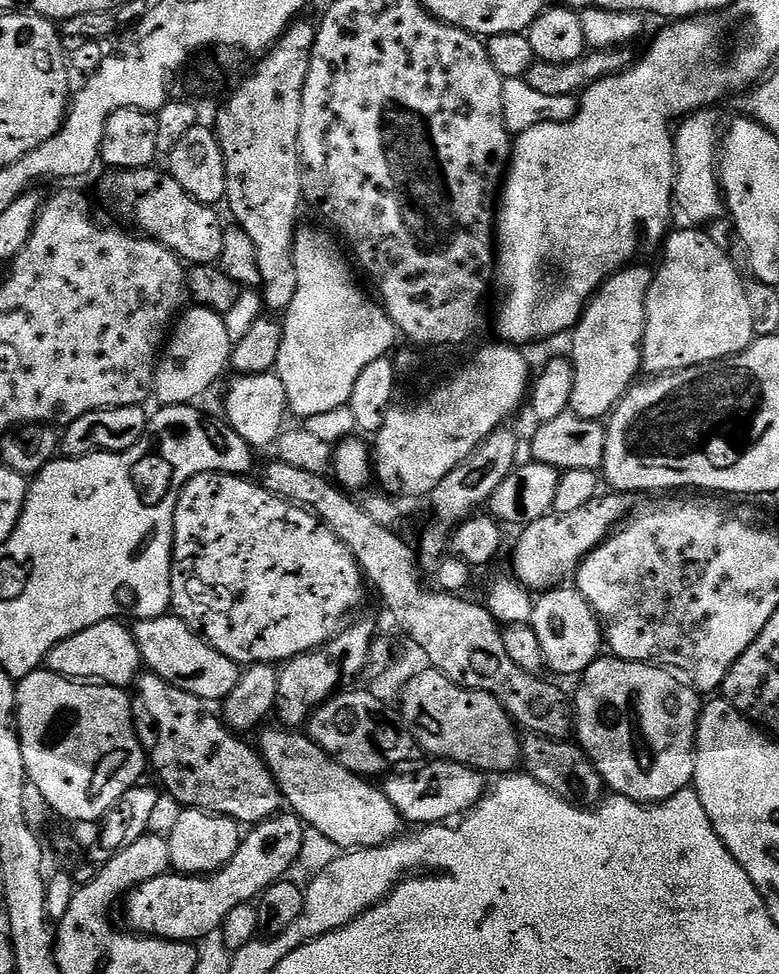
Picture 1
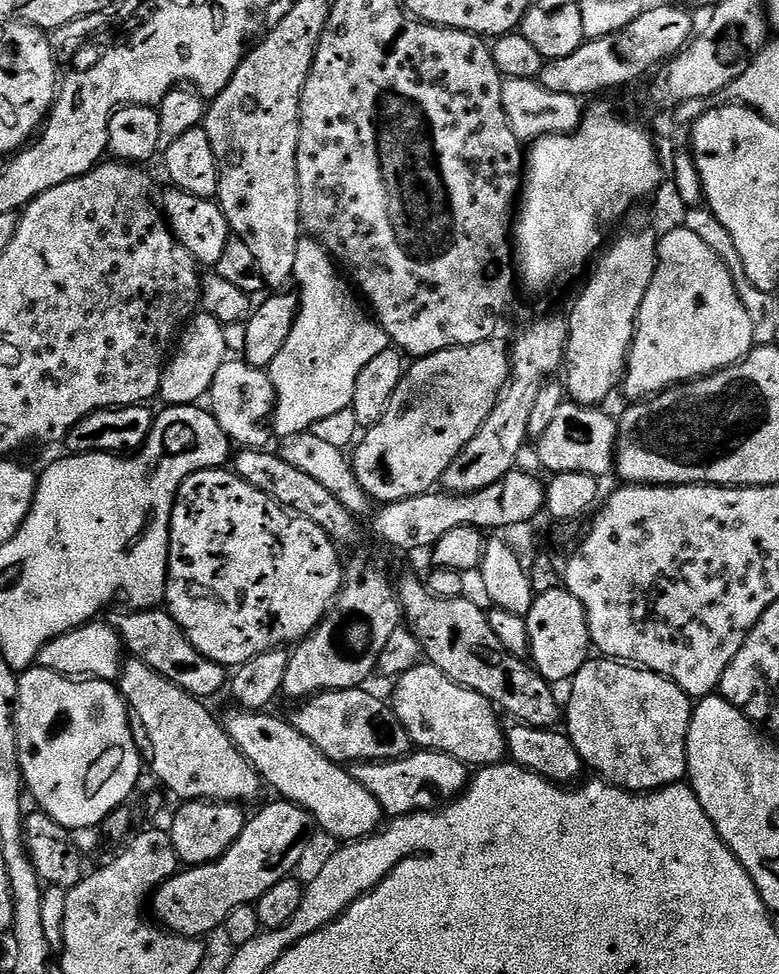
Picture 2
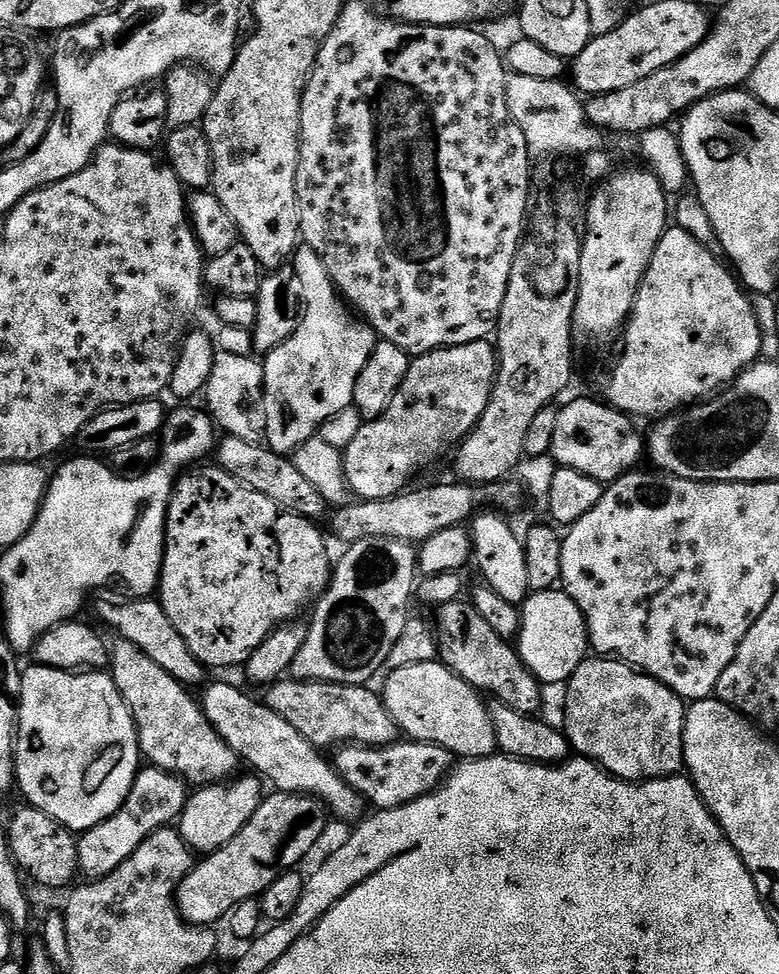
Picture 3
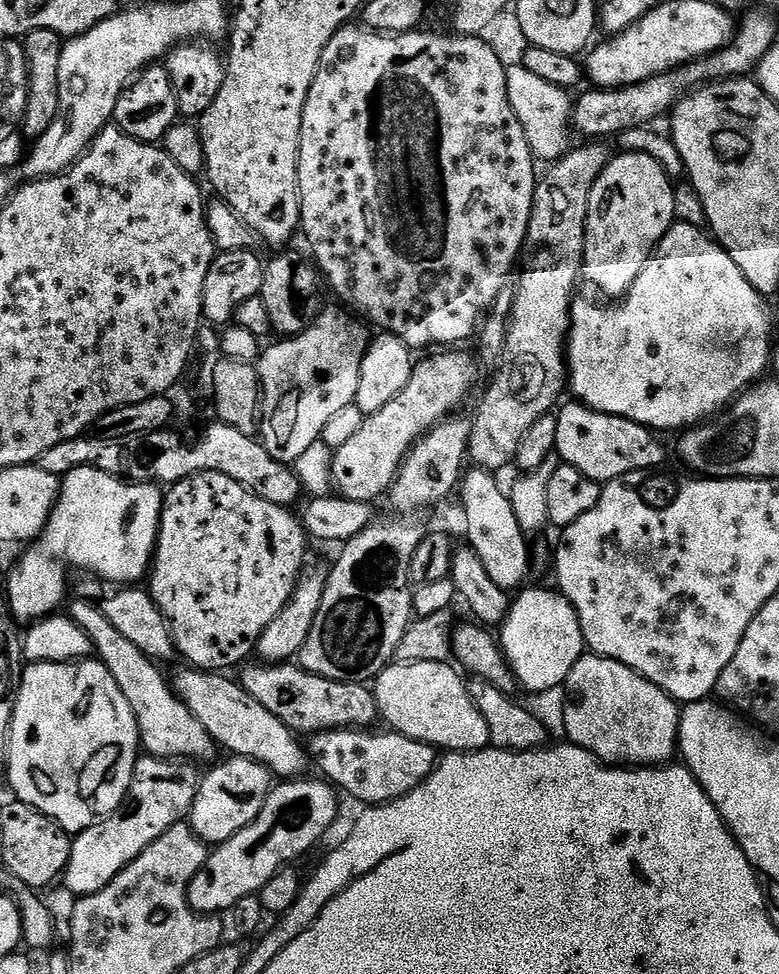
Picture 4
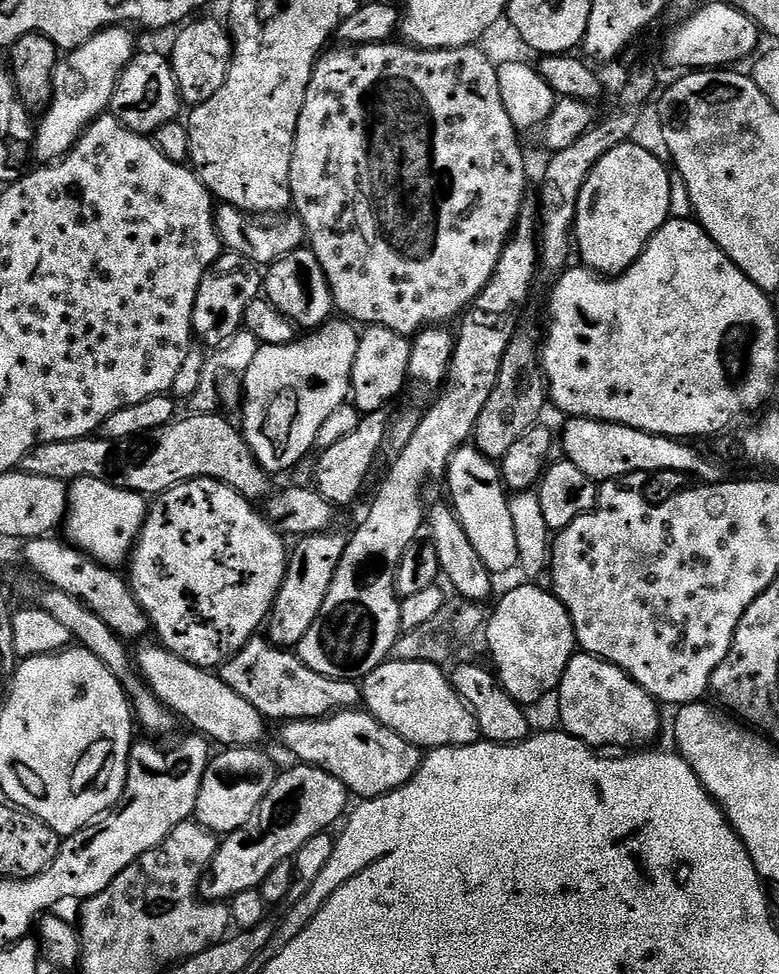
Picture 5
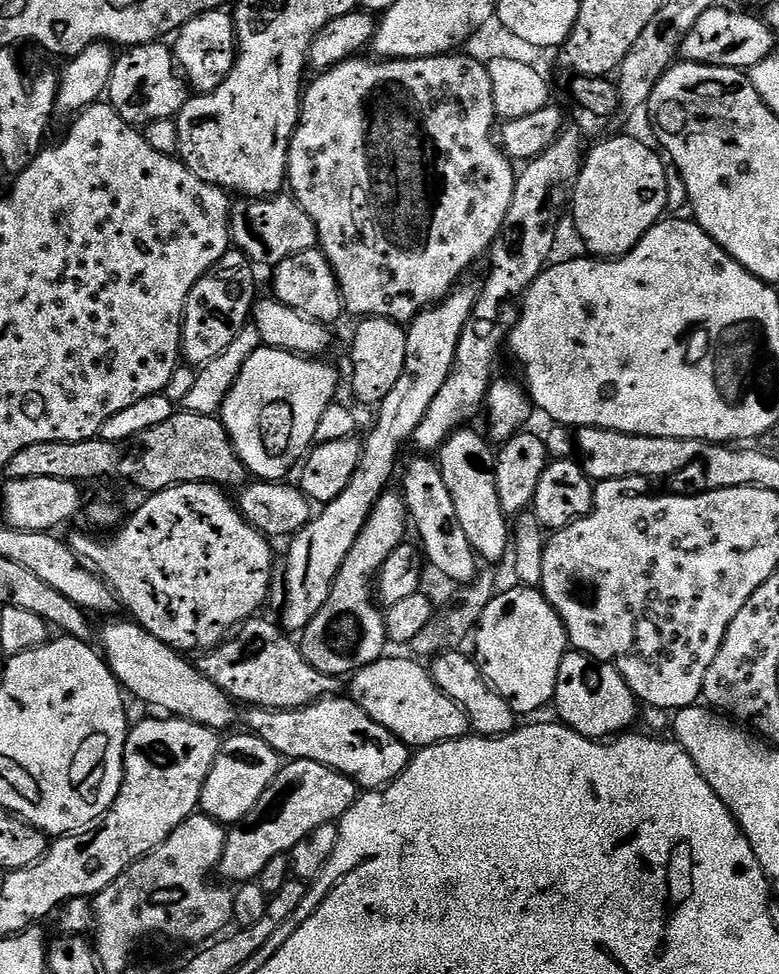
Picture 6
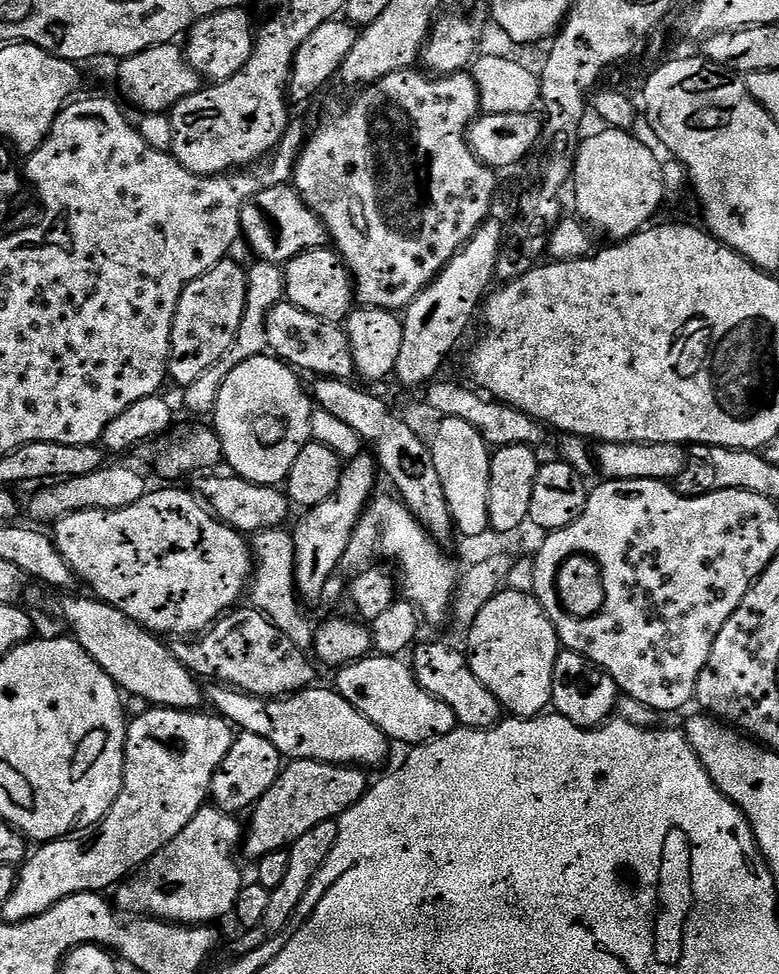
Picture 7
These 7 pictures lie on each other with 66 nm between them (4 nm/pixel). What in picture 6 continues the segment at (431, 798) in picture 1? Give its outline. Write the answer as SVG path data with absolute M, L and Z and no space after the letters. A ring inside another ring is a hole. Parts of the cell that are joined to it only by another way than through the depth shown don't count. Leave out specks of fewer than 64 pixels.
M337 694L305 708L276 710L275 708L249 707L248 724L253 733L266 742L276 753L289 761L309 760L322 766L330 766L356 783L360 790L383 790L393 784L406 770L410 749L393 732L386 730L366 710L362 710L351 698Z

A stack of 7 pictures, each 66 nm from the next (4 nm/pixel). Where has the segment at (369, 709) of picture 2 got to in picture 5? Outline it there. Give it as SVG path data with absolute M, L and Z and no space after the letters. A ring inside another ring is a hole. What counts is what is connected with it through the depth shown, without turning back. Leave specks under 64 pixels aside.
M267 638L248 640L240 652L225 661L218 674L234 694L242 694L268 722L321 720L334 712L355 709L362 700L362 688L357 681L326 678L326 674L310 670L295 651L278 648Z

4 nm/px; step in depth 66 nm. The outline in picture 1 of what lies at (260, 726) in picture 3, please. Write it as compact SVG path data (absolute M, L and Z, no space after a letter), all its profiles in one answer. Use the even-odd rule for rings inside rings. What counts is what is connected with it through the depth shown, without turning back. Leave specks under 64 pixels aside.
M265 727L259 733L260 744L258 751L264 758L264 765L272 771L272 777L280 787L280 795L292 806L291 811L304 821L309 829L312 828L320 836L325 836L332 844L337 844L340 850L359 850L361 848L381 848L389 844L402 832L402 821L398 810L394 810L394 802L386 798L386 794L375 783L369 782L365 777L355 776L346 766L336 760L331 760L321 748L315 744L311 736L297 734L283 727Z

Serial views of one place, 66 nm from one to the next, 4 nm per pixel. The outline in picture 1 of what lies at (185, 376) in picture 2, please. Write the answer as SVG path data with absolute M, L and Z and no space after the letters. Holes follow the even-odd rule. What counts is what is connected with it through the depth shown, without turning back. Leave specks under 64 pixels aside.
M192 306L192 309L190 308L177 319L162 349L160 363L156 366L154 396L155 399L160 399L159 403L164 406L196 402L196 399L223 374L224 368L226 372L232 359L234 342L230 338L230 330L226 330L226 322L223 315L209 308L201 308L199 306Z

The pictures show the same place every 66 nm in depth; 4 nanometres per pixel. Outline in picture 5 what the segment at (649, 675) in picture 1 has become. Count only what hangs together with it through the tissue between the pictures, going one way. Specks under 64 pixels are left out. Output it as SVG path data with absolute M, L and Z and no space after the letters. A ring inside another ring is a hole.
M577 654L566 666L558 689L561 700L561 720L559 727L568 735L578 738L590 748L597 750L640 750L660 732L661 705L638 682L634 682L627 672L609 660L599 660L596 656Z

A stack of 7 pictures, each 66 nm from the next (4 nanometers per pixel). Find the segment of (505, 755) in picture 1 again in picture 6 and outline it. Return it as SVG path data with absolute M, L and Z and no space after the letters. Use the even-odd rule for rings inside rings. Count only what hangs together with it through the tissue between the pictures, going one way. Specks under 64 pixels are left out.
M390 656L376 660L351 677L351 700L359 708L366 710L366 714L370 714L370 718L374 718L374 722L386 726L386 730L393 732L403 744L407 744L412 750L429 748L431 744L441 744L447 740L457 740L469 735L468 715L435 684L431 671L419 659L399 660L396 656Z

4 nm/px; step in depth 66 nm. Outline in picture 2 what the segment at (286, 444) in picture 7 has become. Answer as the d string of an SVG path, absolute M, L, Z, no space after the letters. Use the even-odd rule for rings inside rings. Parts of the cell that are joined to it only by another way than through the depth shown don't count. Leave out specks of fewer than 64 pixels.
M311 238L300 239L298 255L294 258L294 284L298 289L296 321L290 330L290 338L286 338L286 346L278 350L278 358L274 358L270 369L273 386L276 388L275 411L270 417L270 424L277 437L302 435L322 422L322 418L330 418L330 414L338 414L338 410L351 408L354 382L358 382L358 374L362 374L362 370L366 370L366 365L373 358L378 358L378 354L390 347L388 335L382 325L377 324L369 315L349 281L343 275L340 277L336 271L336 261L318 241Z

